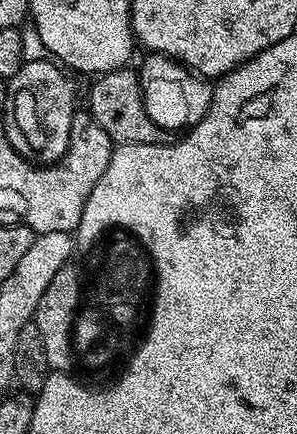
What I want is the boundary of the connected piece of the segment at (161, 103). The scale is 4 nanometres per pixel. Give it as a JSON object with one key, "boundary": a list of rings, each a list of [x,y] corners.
{"boundary":[[[150,52],[145,57],[141,67],[139,66],[139,76],[142,101],[149,119],[165,133],[182,132],[199,123],[211,108],[214,91],[212,84],[167,55]]]}

